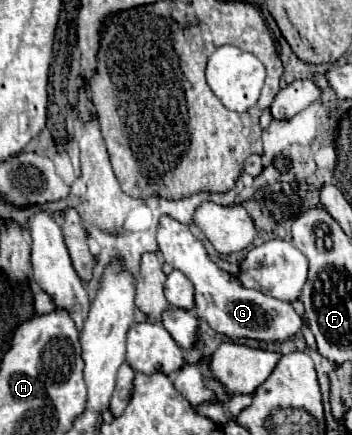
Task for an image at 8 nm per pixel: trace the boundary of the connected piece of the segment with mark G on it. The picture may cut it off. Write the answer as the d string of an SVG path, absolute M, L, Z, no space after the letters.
M168 216L160 220L158 228L158 246L164 260L184 272L196 288L196 316L206 320L210 328L218 334L224 334L232 340L248 338L266 344L280 344L294 338L302 330L302 318L294 312L290 302L276 300L258 290L246 290L228 272L220 270L210 258L200 240L194 238L186 224L180 224Z

